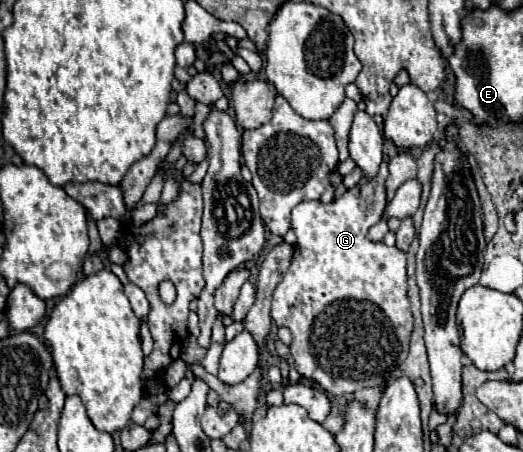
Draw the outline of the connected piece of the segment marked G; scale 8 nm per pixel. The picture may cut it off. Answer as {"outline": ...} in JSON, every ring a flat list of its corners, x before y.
{"outline":[[382,163,374,181,362,179,354,189,348,189,342,197,328,205,322,205,320,201,304,201,292,211,292,231,298,241,294,245,292,265,274,289,272,319,276,325,286,325,292,331,290,353,294,357,296,371,302,377,316,381,332,395,352,395,366,387,378,387,396,367,404,363,408,355,414,317,406,295,407,255,396,246,372,243,366,239,368,229,380,221,386,207,386,175,388,169,386,163]]}

